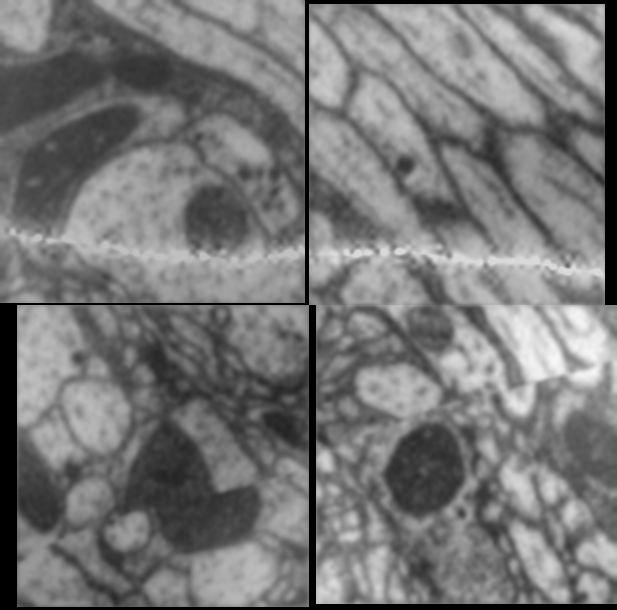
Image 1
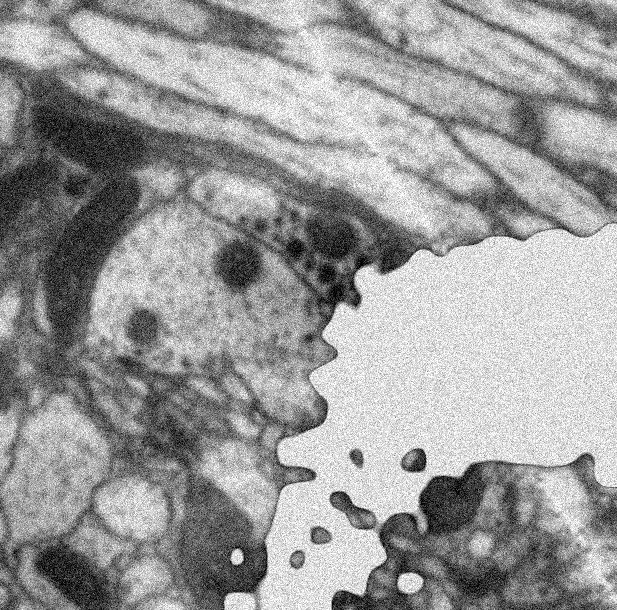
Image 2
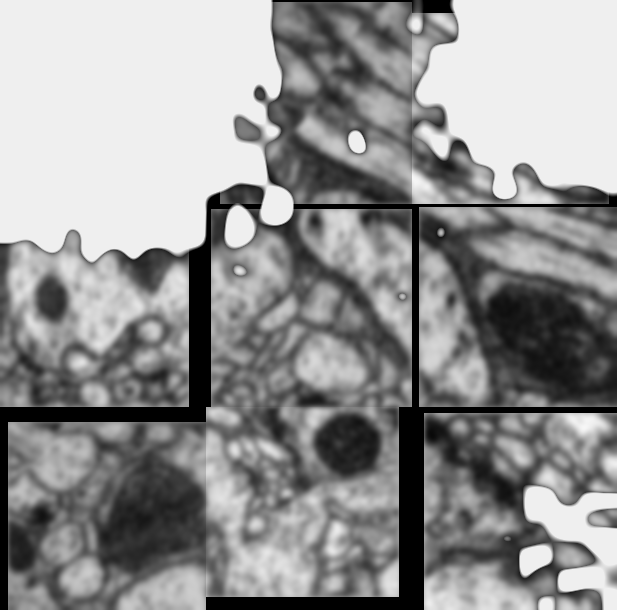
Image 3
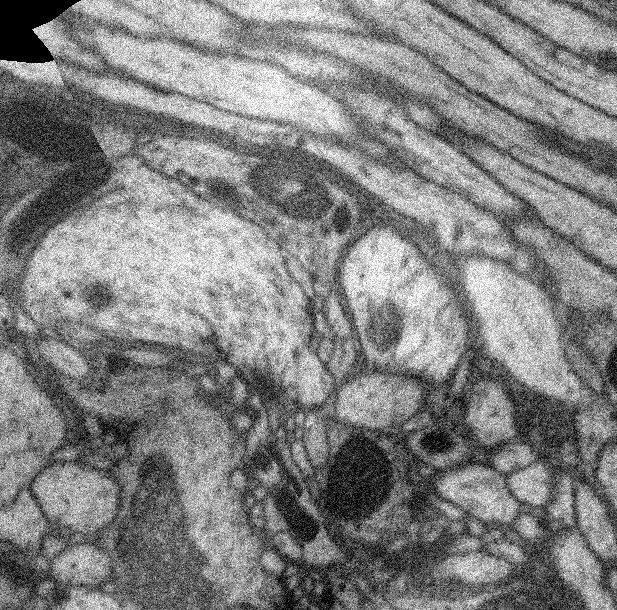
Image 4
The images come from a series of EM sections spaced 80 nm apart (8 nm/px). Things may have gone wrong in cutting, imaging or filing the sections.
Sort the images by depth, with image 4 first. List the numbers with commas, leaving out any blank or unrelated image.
4, 2, 1, 3

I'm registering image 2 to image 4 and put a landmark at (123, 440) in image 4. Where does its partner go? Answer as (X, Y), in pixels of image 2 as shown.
(164, 457)

